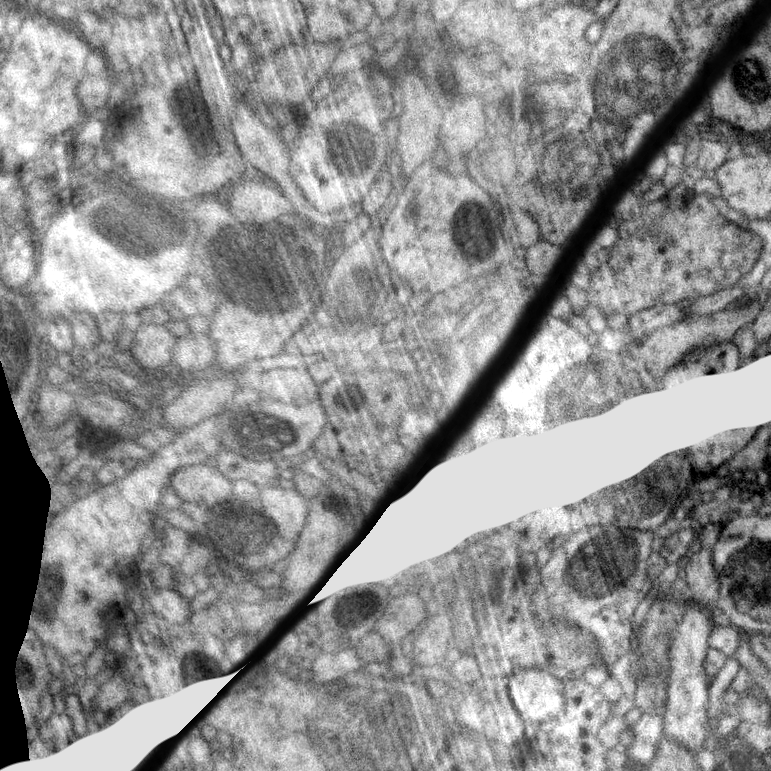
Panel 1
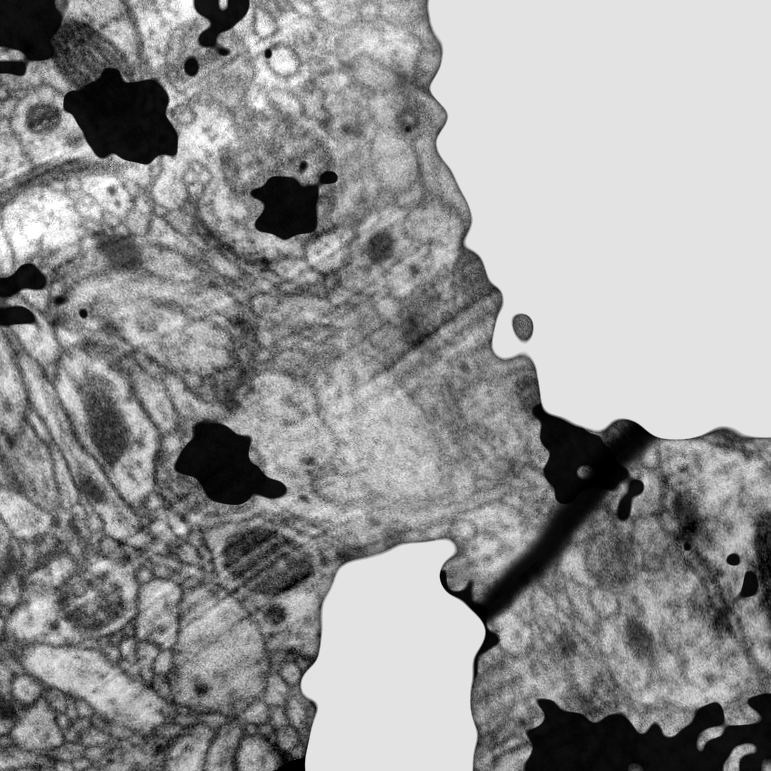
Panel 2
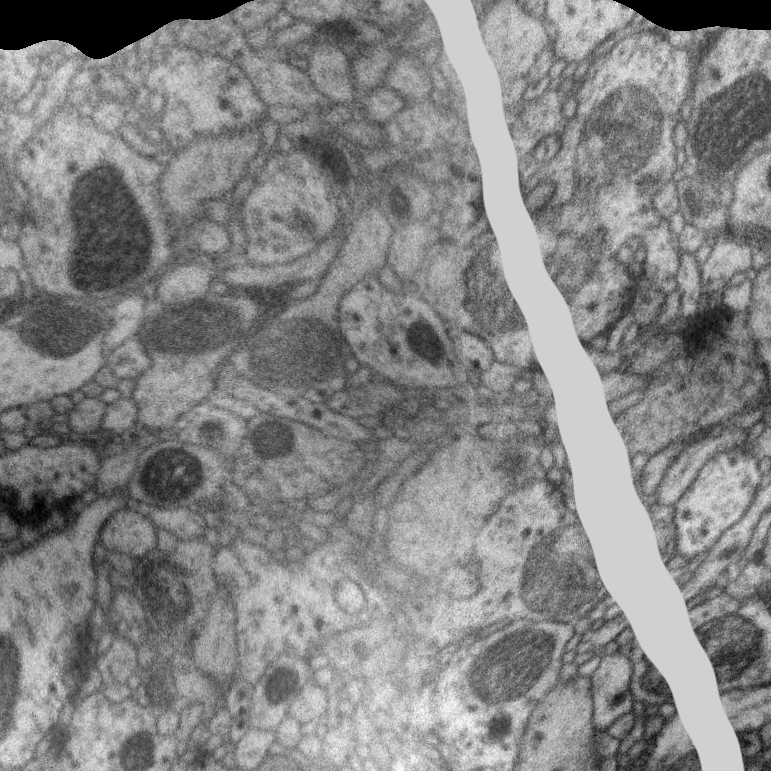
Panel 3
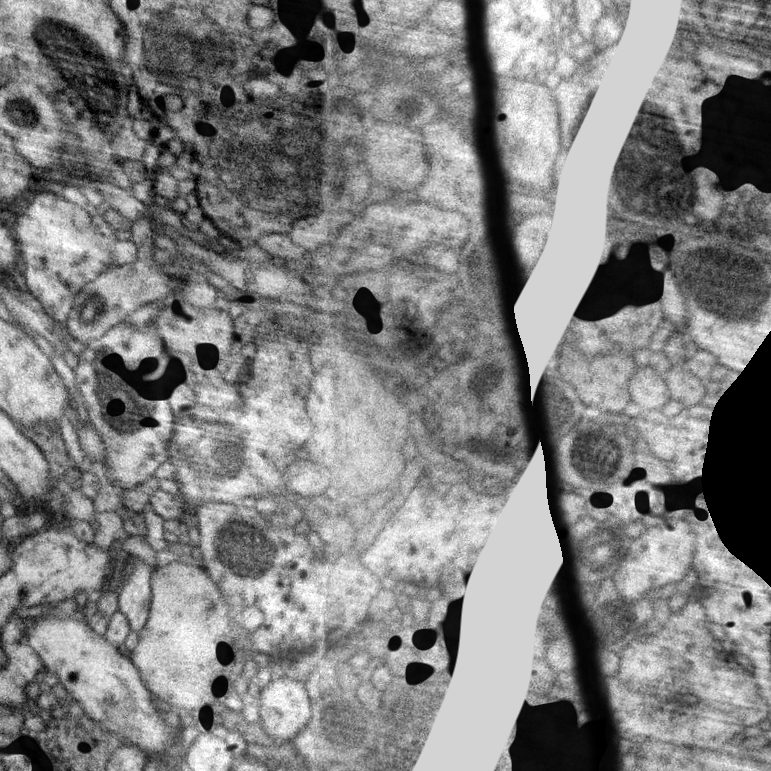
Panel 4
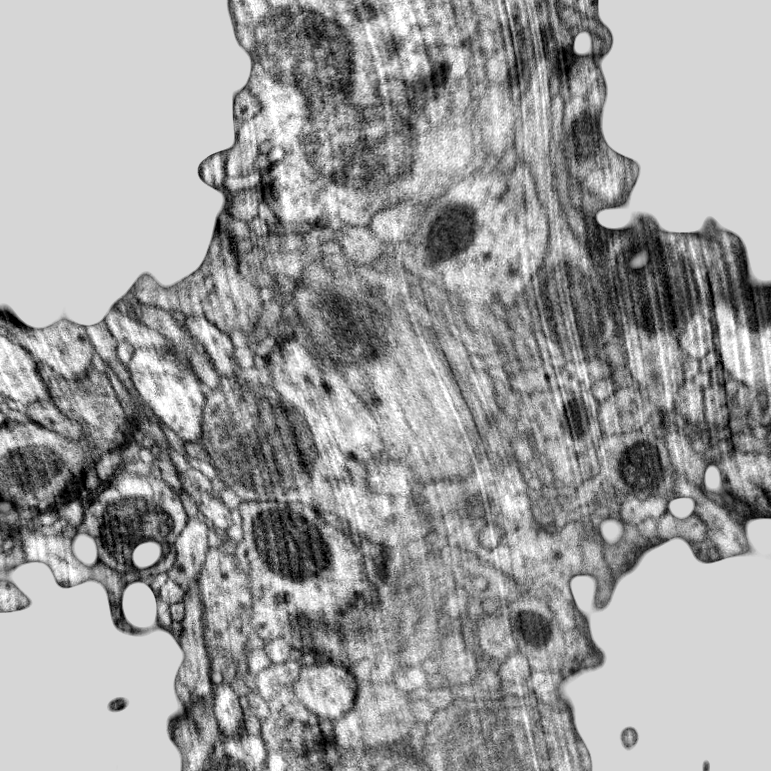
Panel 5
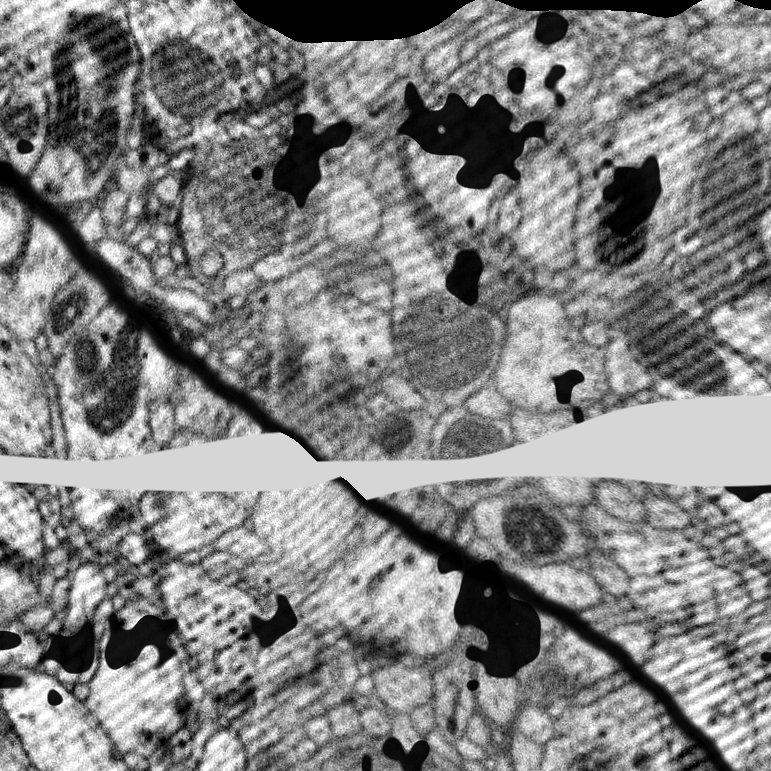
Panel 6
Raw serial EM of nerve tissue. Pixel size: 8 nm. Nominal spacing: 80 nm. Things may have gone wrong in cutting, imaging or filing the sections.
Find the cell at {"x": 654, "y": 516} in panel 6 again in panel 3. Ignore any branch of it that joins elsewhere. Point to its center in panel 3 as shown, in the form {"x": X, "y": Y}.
{"x": 83, "y": 420}

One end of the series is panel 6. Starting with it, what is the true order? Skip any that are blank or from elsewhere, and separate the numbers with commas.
6, 4, 2, 3, 5, 1

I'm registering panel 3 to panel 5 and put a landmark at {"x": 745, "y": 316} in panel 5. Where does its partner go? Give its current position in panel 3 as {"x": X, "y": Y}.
{"x": 72, "y": 342}

